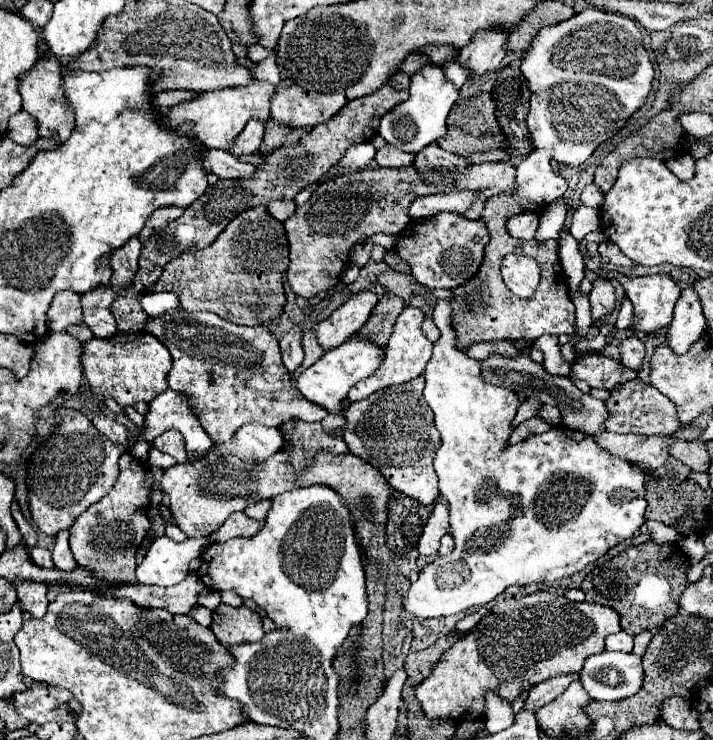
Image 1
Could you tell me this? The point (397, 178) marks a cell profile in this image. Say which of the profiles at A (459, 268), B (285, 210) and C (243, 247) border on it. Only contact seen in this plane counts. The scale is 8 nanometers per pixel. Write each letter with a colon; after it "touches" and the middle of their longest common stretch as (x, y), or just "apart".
A: touches (404, 227)
B: touches (290, 215)
C: touches (288, 244)

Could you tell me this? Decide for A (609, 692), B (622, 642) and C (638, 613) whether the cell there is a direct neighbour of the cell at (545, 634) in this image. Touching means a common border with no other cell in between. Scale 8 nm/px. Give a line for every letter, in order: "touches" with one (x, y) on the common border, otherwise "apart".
A: touches (587, 658)
B: touches (607, 636)
C: touches (610, 608)

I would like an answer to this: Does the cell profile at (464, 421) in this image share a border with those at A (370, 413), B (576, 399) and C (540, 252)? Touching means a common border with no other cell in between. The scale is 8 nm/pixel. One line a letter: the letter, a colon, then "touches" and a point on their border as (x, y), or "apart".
A: touches (437, 431)
B: touches (494, 383)
C: touches (453, 318)

